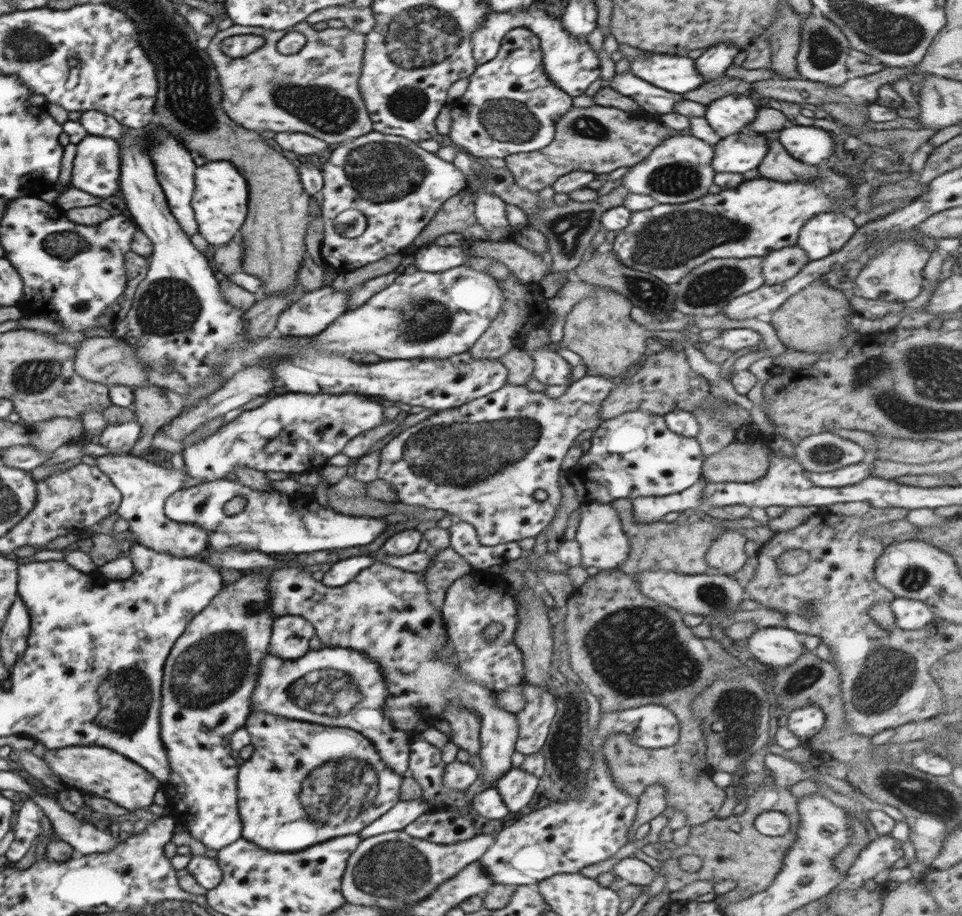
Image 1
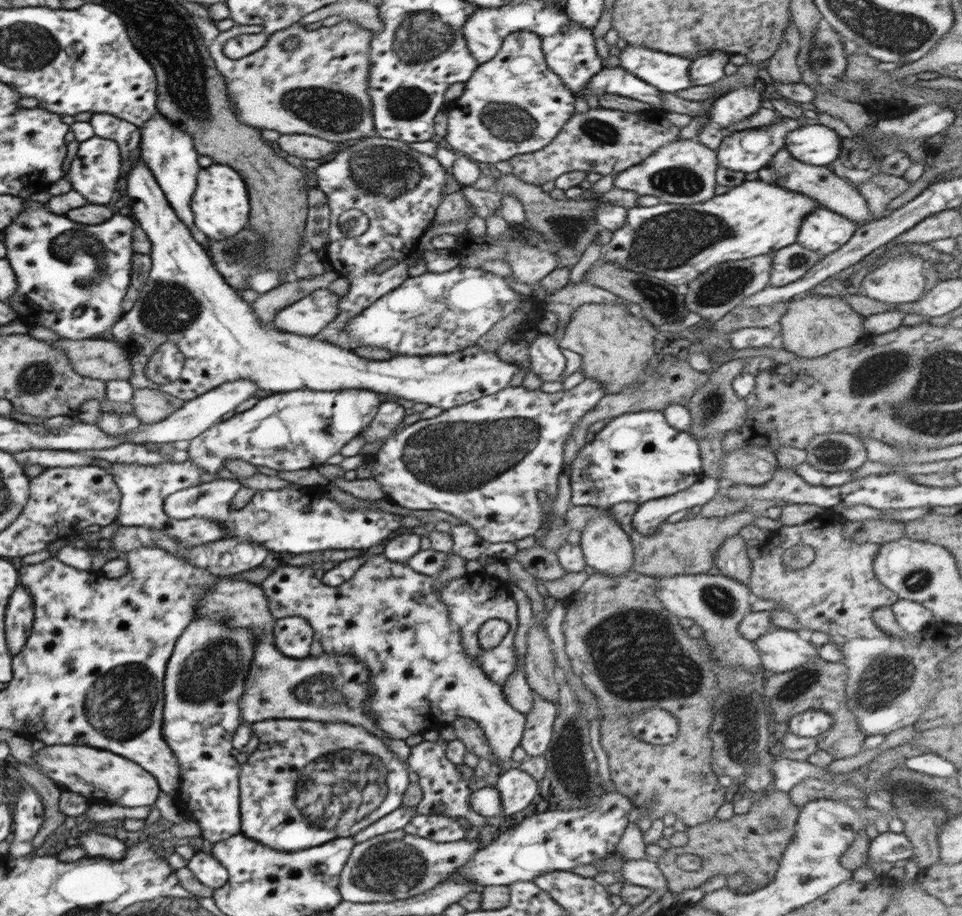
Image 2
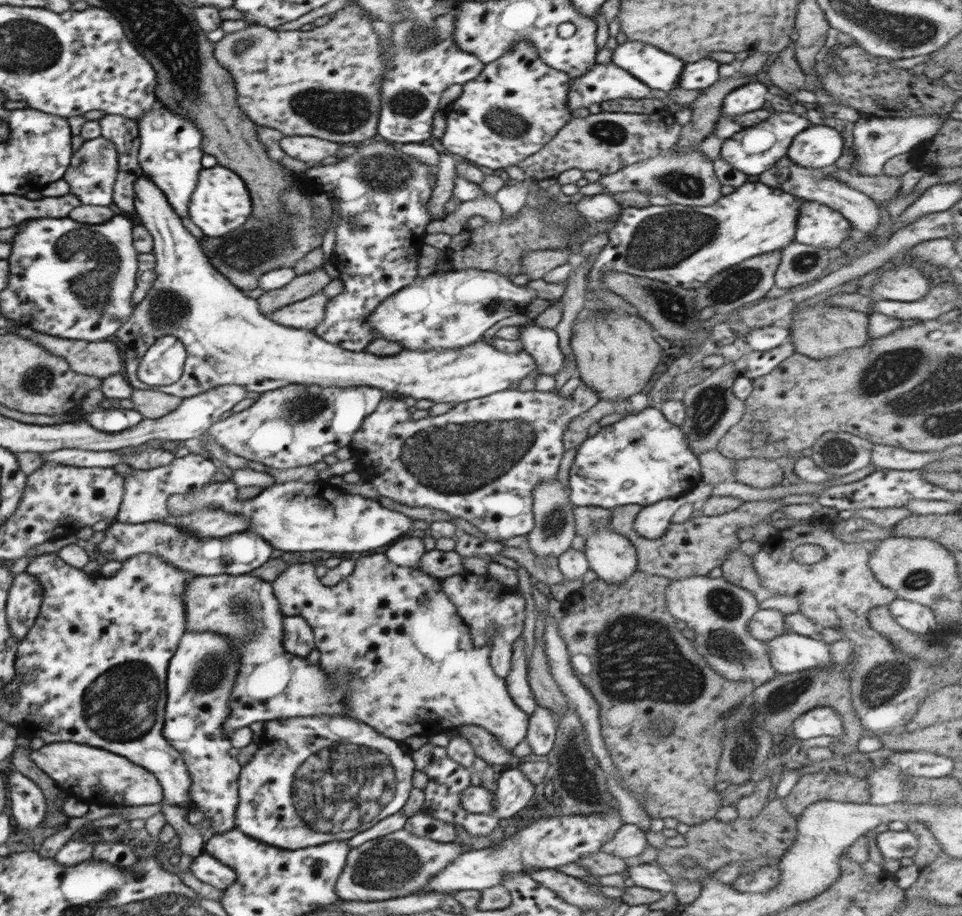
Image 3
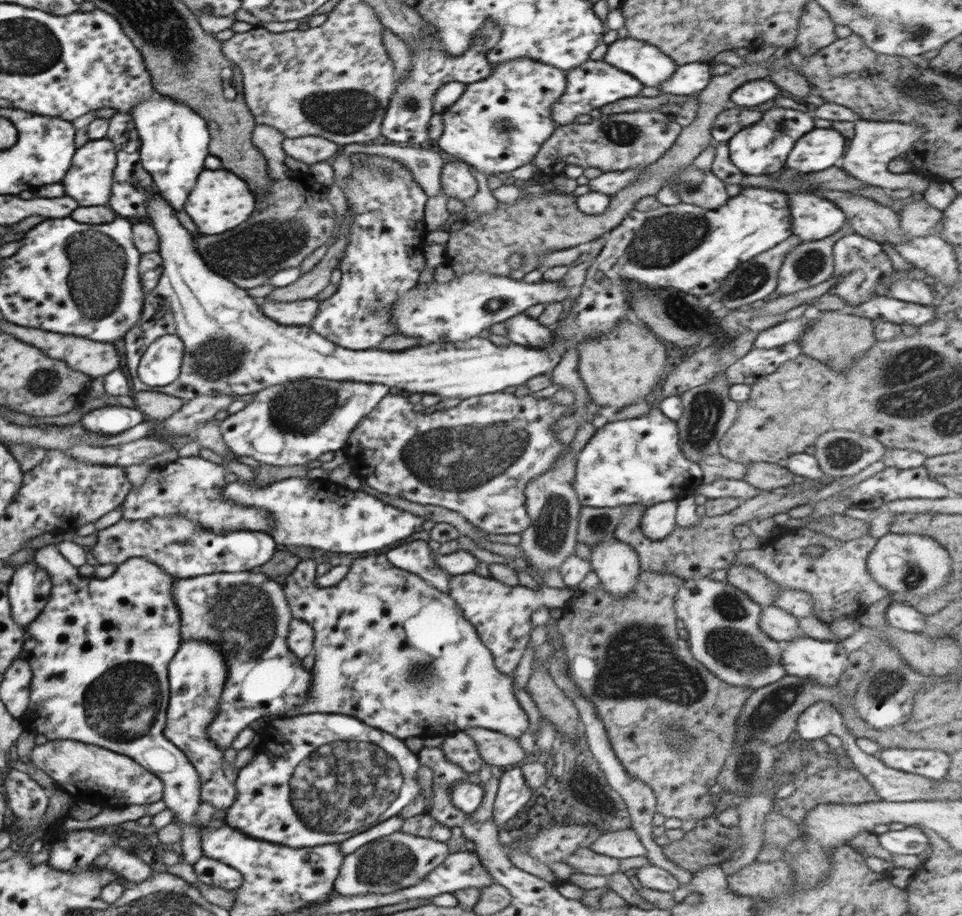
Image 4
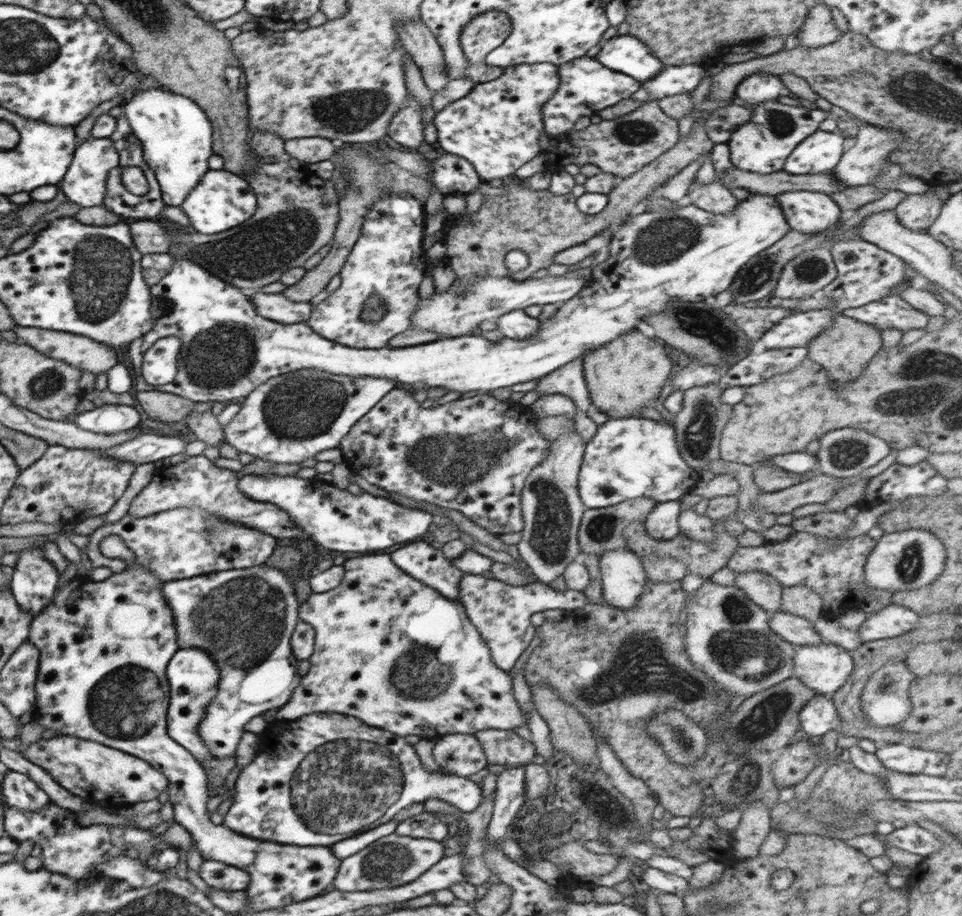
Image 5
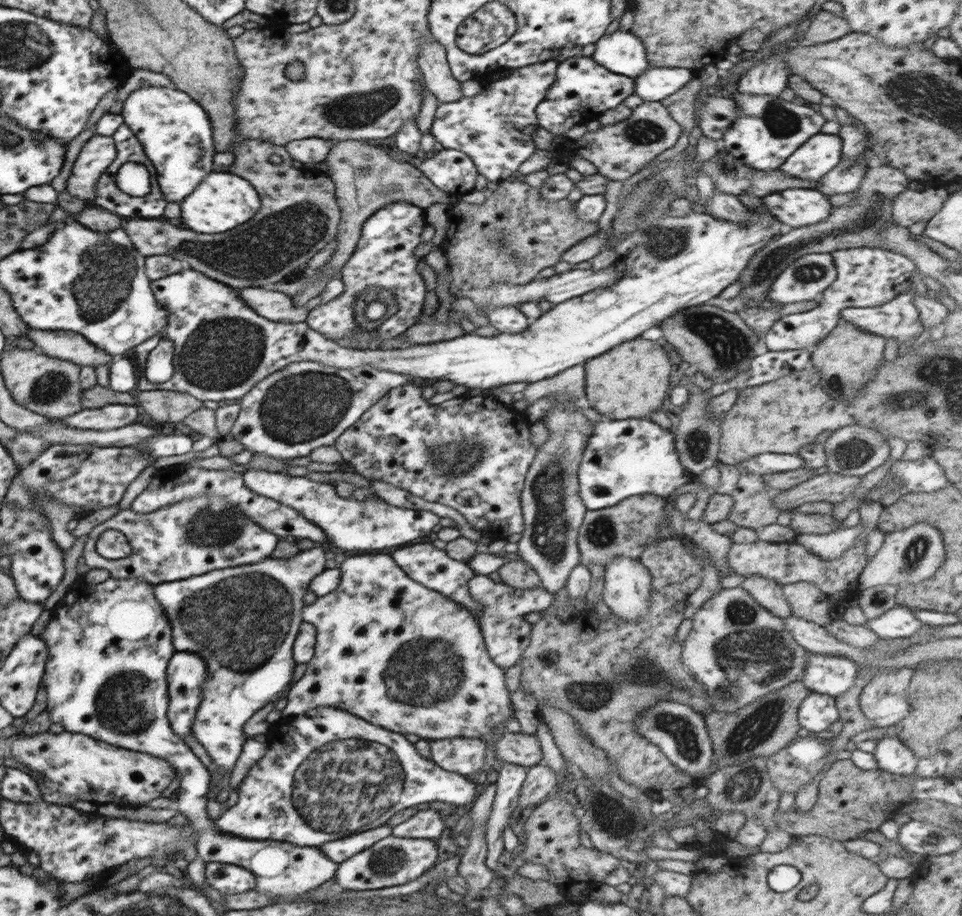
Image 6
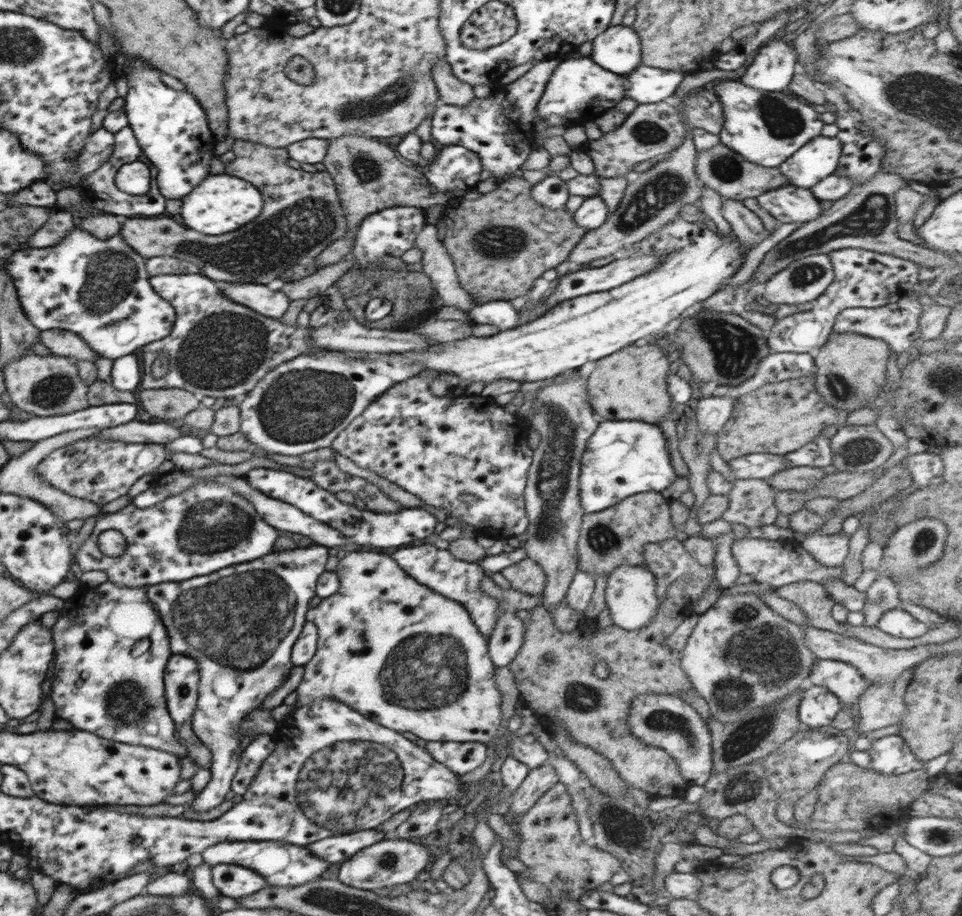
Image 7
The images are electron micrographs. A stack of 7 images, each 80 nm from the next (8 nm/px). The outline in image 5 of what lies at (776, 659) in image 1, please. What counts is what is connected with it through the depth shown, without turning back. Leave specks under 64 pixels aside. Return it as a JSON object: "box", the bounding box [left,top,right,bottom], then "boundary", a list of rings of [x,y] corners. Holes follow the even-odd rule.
{"box":[793,643,854,696],"boundary":[[[833,643],[797,645],[793,674],[807,688],[832,696],[838,692],[854,670],[850,652]]]}

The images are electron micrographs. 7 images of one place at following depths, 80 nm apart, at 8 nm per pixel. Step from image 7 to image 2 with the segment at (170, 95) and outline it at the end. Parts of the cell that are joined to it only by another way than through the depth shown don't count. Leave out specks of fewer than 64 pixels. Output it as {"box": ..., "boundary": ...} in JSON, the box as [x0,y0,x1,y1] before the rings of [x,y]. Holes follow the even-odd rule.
{"box":[138,114,199,230],"boundary":[[[156,114],[141,127],[141,142],[138,155],[153,172],[156,182],[164,191],[170,207],[178,219],[190,230],[195,226],[194,216],[188,204],[197,187],[199,154],[195,151],[193,138],[183,130],[176,128],[167,118]]]}

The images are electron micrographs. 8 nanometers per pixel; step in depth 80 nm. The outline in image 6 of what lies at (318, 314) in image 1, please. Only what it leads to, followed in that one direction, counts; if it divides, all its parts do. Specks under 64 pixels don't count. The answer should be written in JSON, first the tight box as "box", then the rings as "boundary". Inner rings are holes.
{"box":[236,287,309,322],"boundary":[[[250,287],[236,290],[250,308],[260,316],[274,322],[306,322],[309,310],[306,305],[295,307],[290,296],[279,291],[269,291],[264,287]]]}

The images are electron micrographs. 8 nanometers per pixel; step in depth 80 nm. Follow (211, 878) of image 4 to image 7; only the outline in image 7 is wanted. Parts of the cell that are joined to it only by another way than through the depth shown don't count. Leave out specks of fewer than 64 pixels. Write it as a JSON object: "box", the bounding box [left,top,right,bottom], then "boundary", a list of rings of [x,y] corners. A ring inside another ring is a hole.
{"box":[211,865,267,898],"boundary":[[[214,865],[211,873],[214,886],[230,898],[250,896],[267,886],[265,878],[248,867]]]}

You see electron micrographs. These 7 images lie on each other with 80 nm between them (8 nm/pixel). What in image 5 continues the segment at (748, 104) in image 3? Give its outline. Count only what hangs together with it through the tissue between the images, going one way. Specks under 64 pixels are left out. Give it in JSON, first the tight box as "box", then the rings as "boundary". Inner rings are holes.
{"box":[735,72,784,104],"boundary":[[[759,72],[746,77],[737,86],[735,94],[744,102],[756,104],[763,100],[775,100],[784,87],[783,76],[778,76],[775,72],[773,74]]]}

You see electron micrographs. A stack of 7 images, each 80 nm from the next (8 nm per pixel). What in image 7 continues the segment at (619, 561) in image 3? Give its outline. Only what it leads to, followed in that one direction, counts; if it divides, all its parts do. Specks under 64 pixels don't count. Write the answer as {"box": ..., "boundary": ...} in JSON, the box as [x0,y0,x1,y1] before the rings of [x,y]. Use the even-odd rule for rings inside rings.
{"box":[605,565,659,630],"boundary":[[[618,565],[608,576],[605,600],[613,626],[624,630],[638,630],[646,626],[659,606],[655,576],[644,565]]]}

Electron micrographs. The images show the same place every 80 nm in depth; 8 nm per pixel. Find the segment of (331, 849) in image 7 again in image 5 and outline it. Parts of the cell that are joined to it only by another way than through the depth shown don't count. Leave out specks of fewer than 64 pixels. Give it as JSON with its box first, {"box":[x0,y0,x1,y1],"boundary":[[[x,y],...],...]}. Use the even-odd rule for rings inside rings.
{"box":[330,820,397,859],"boundary":[[[394,820],[386,822],[386,824],[374,826],[373,829],[365,831],[364,833],[359,833],[358,835],[348,835],[346,839],[340,840],[340,842],[335,842],[331,844],[330,848],[332,852],[340,859],[348,858],[358,851],[365,849],[386,836],[390,836],[396,831],[397,823]]]}

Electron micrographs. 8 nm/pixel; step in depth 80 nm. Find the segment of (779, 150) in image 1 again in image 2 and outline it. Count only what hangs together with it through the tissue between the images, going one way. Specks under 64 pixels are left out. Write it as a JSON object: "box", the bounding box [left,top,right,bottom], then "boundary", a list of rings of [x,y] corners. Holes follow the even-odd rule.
{"box":[758,148,872,226],"boundary":[[[784,148],[774,154],[774,158],[770,159],[770,164],[766,164],[758,170],[758,179],[766,181],[768,184],[780,185],[782,188],[790,189],[792,192],[805,194],[811,199],[816,199],[822,207],[848,218],[854,224],[863,222],[862,226],[864,226],[864,224],[870,222],[869,216],[872,216],[872,214],[870,213],[868,201],[857,189],[848,185],[846,179],[838,177],[834,171],[826,166],[798,162]]]}

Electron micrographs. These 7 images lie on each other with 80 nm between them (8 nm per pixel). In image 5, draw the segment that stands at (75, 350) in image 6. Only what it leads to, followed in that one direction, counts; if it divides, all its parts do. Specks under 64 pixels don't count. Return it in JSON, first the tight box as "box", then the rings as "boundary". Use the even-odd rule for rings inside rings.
{"box":[12,325,118,376],"boundary":[[[18,325],[14,326],[12,332],[15,332],[18,338],[22,338],[26,345],[34,348],[37,352],[49,358],[66,362],[66,364],[79,368],[81,371],[92,372],[96,376],[110,370],[118,363],[115,350],[108,348],[106,344],[94,342],[95,340],[88,339],[87,336]]]}

